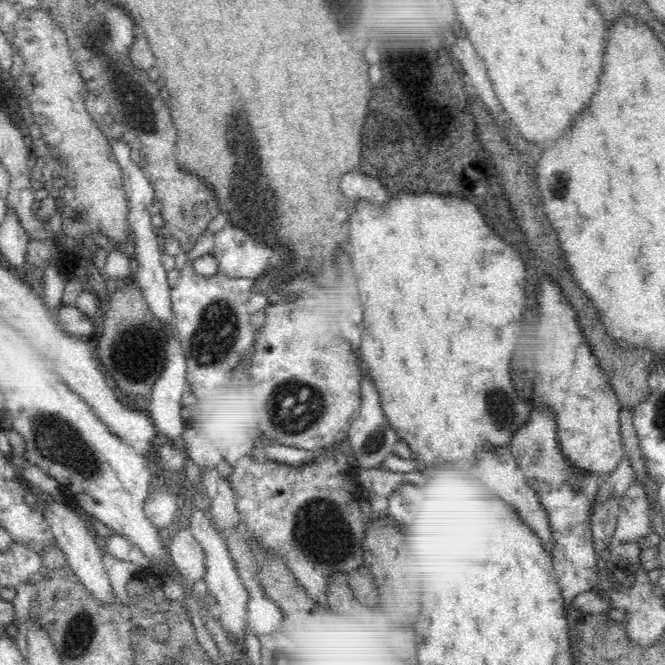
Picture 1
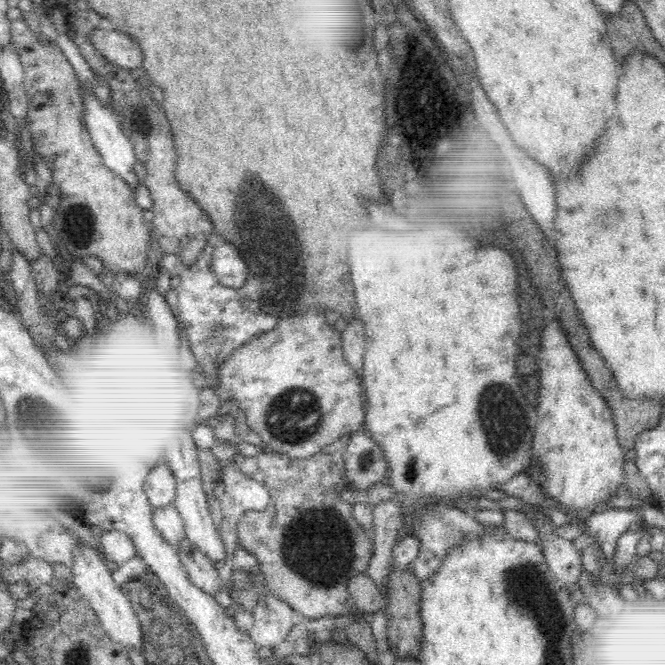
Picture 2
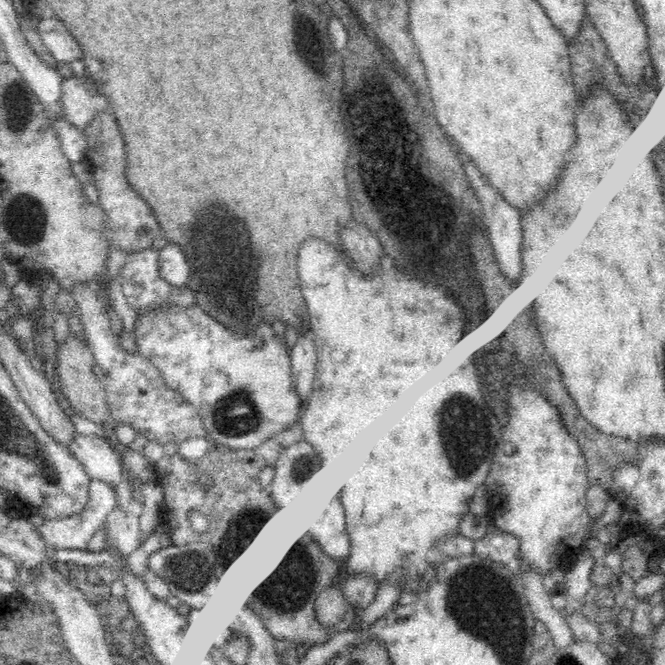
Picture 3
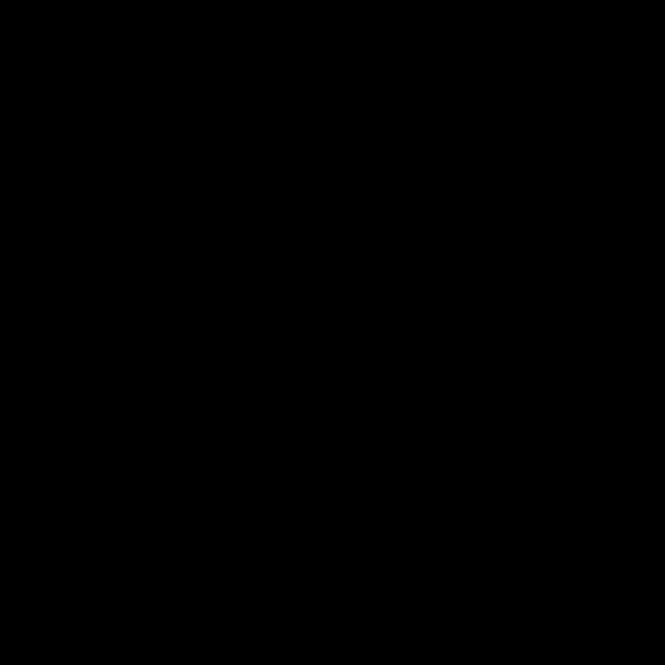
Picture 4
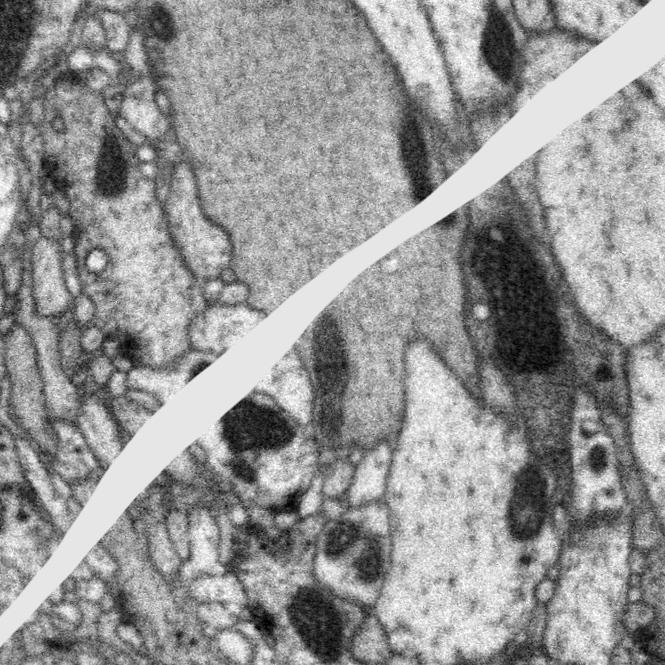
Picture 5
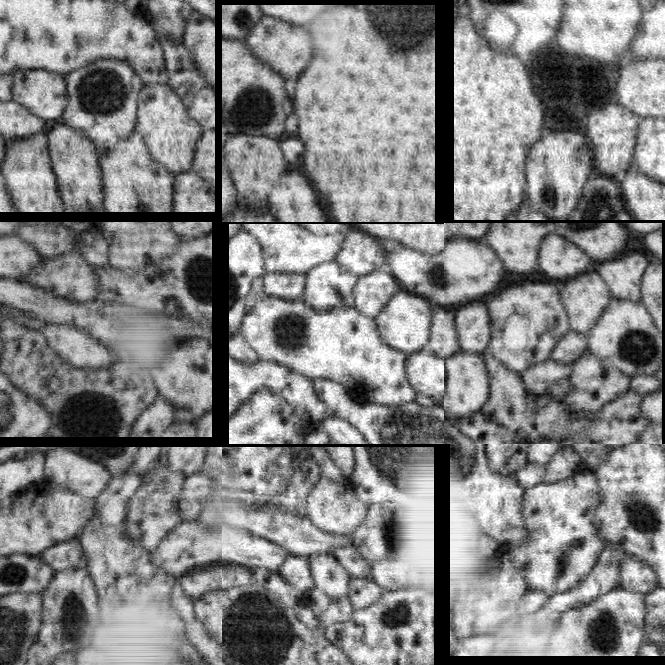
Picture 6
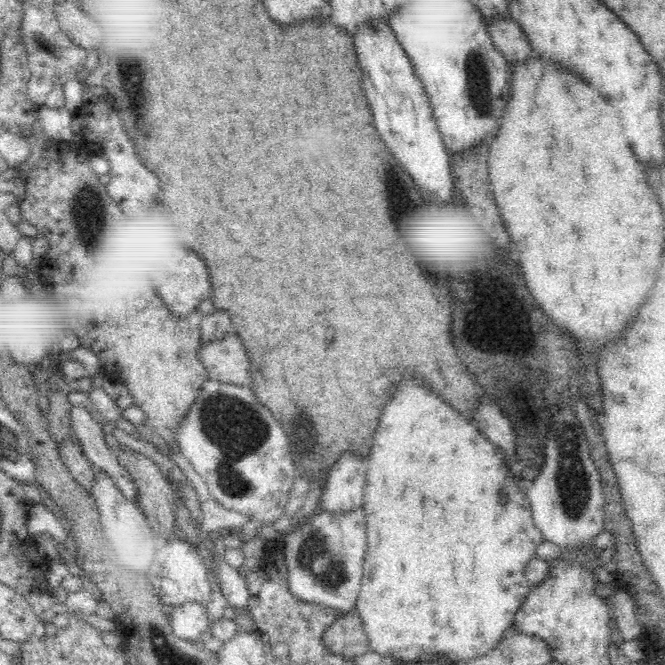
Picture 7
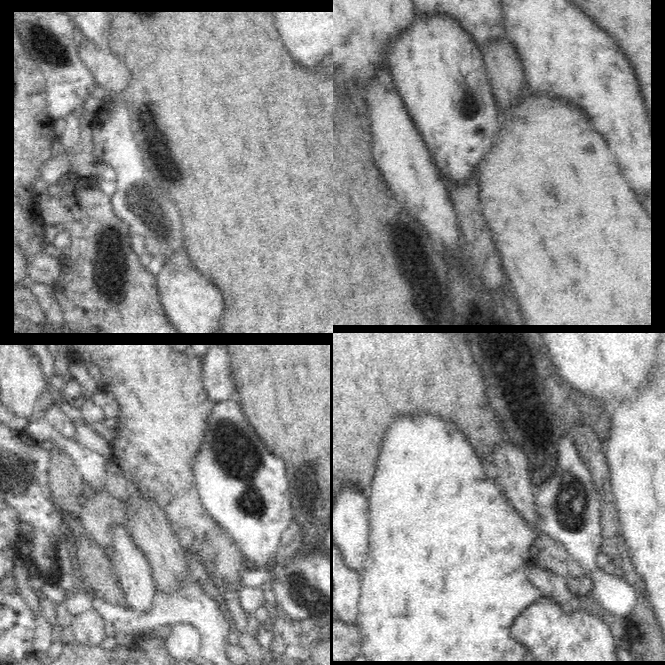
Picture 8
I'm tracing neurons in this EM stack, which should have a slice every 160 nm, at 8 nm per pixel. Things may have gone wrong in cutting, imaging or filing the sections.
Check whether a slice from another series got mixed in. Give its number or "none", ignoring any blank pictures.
6

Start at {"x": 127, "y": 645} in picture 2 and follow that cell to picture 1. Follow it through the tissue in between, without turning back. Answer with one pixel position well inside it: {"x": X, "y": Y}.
{"x": 83, "y": 552}

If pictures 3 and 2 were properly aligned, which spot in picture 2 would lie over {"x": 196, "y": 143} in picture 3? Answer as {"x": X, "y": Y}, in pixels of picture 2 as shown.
{"x": 244, "y": 153}

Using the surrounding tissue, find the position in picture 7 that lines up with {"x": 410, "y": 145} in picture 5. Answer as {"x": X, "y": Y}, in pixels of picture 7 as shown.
{"x": 383, "y": 146}

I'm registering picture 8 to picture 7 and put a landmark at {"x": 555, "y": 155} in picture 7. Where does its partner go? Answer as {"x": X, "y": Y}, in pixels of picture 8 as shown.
{"x": 541, "y": 147}

